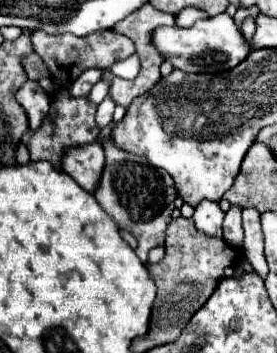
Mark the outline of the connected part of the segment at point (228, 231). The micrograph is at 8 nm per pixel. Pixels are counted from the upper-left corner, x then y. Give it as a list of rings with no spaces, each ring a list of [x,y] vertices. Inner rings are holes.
[[[230,206],[224,218],[224,238],[240,248],[242,246],[242,208],[240,206]]]

